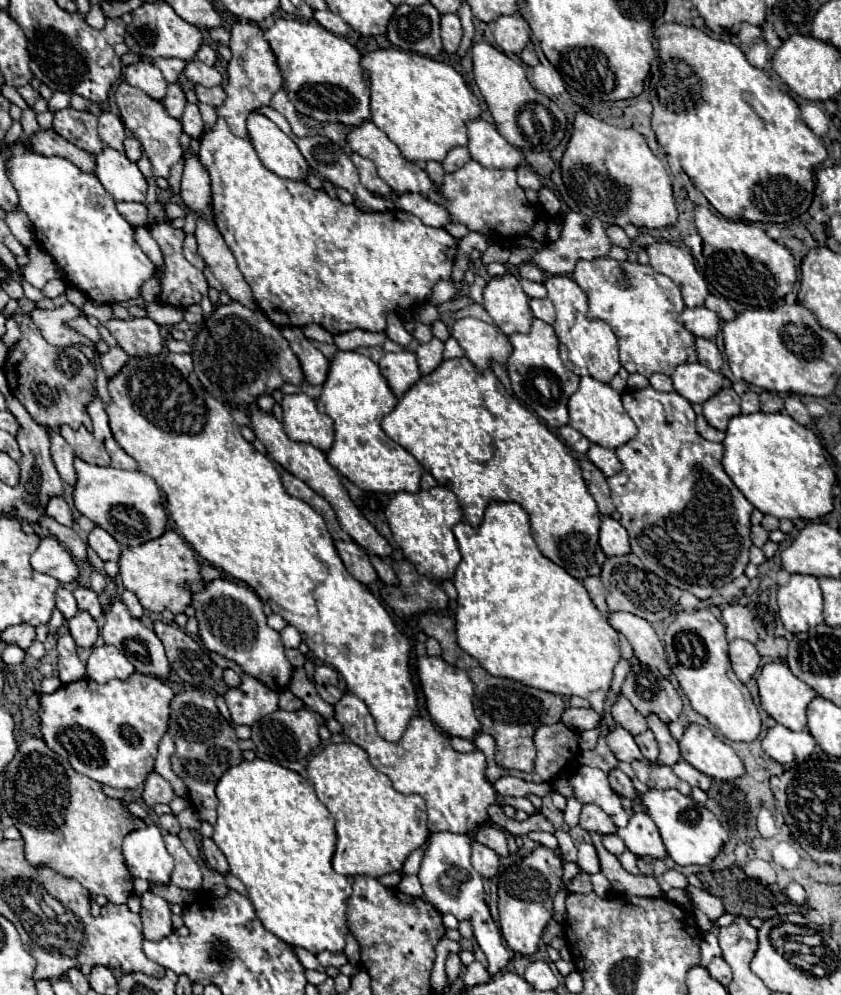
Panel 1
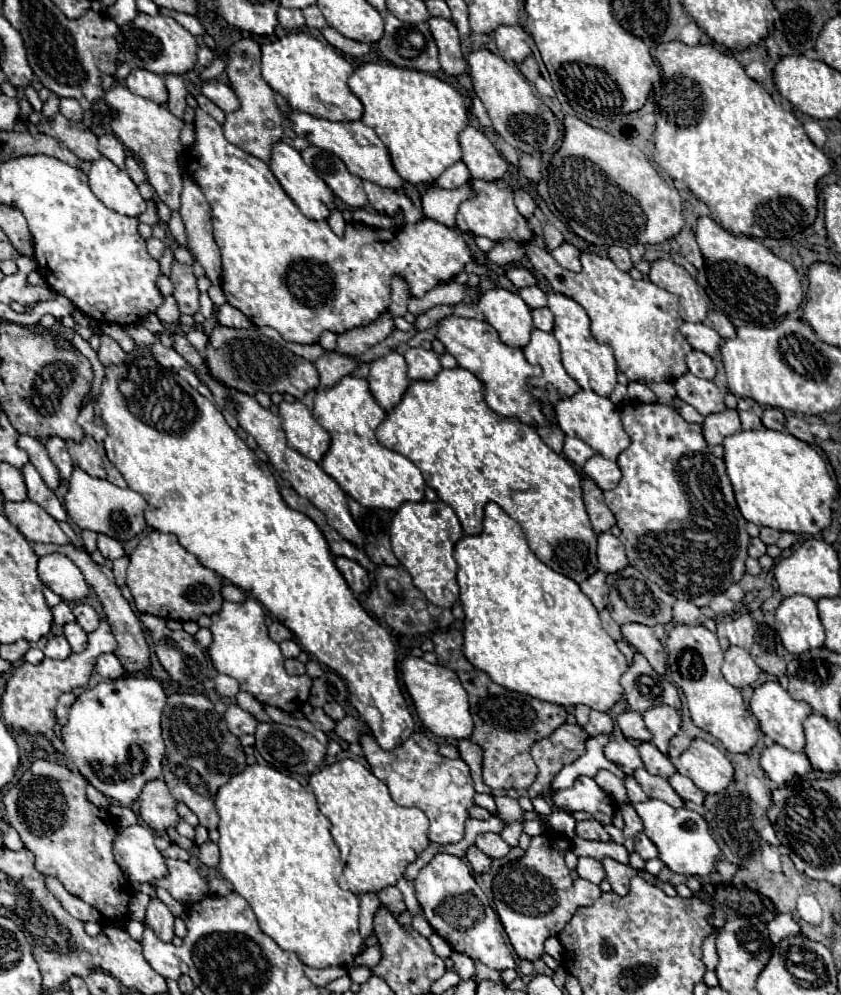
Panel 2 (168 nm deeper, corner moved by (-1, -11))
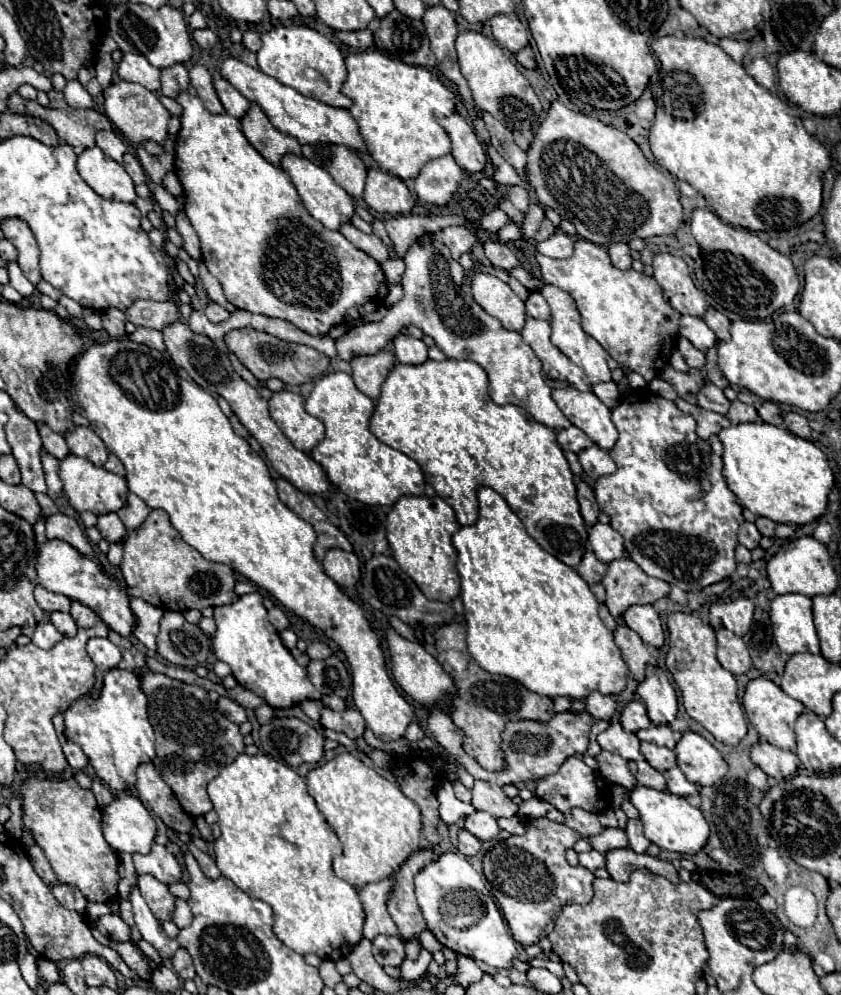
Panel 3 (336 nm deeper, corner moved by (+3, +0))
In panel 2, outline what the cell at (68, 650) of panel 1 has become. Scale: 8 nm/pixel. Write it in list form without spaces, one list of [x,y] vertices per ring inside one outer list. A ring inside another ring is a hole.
[[[51,637],[43,653],[45,657],[51,657],[51,659],[67,659],[71,655],[71,647],[65,637]]]

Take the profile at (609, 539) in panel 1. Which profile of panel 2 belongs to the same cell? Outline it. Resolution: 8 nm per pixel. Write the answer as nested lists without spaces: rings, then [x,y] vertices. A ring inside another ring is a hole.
[[[605,531],[605,533],[599,535],[597,557],[599,557],[599,569],[603,573],[615,573],[615,571],[621,571],[623,567],[629,565],[621,539],[615,537],[609,531]]]

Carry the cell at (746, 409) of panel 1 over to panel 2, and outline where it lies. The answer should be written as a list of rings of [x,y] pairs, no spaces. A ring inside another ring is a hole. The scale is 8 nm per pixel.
[[[739,411],[739,417],[741,417],[743,429],[761,429],[763,427],[761,419],[753,411]]]

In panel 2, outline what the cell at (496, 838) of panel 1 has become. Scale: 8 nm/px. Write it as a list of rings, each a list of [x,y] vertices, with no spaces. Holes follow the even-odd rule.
[[[483,833],[477,837],[475,847],[479,847],[491,859],[501,859],[509,853],[509,845],[497,833]]]

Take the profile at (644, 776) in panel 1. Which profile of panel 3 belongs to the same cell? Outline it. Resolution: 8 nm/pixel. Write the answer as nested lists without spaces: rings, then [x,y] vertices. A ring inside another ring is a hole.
[[[629,760],[629,770],[631,774],[635,776],[635,780],[641,784],[641,786],[649,786],[653,790],[667,790],[667,784],[665,784],[665,778],[661,772],[657,772],[655,768],[651,768],[645,760]]]

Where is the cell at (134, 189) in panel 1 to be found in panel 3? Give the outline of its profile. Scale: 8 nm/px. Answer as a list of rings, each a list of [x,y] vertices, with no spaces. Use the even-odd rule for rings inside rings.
[[[97,146],[85,148],[77,156],[79,176],[103,198],[119,202],[135,202],[135,186],[121,164],[107,158]]]

